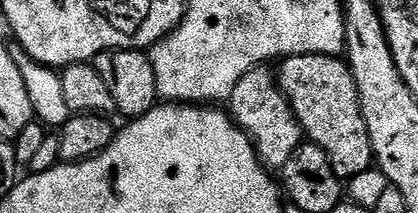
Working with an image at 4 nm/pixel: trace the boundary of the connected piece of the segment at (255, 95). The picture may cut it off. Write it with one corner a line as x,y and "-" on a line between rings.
263,65
244,73
244,77
240,77
240,85
232,89
228,111
234,122
254,142
254,148
257,149
262,164
268,169
281,169
288,157
292,157
292,153
296,153
296,149
302,146
304,136
285,93
278,86
275,72
269,71
270,69
269,66

